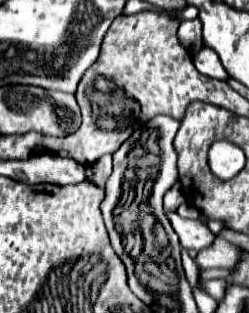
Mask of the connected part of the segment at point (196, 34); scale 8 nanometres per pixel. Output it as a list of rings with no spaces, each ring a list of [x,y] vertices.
[[[198,17],[181,22],[177,35],[179,40],[181,40],[181,44],[187,50],[191,50],[192,53],[196,53],[204,46],[202,40],[202,23]]]

